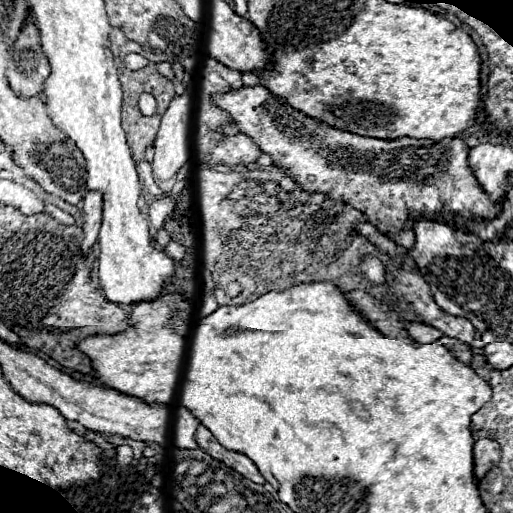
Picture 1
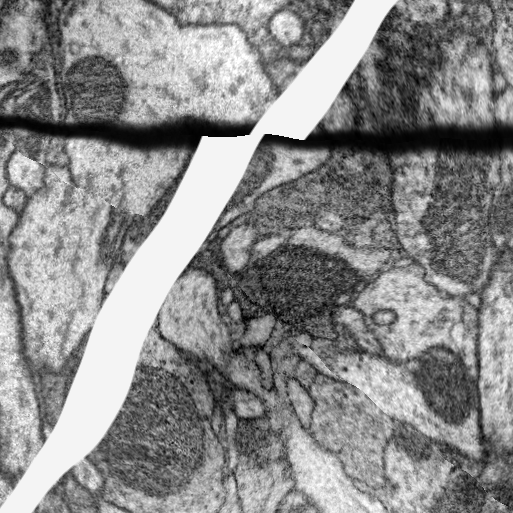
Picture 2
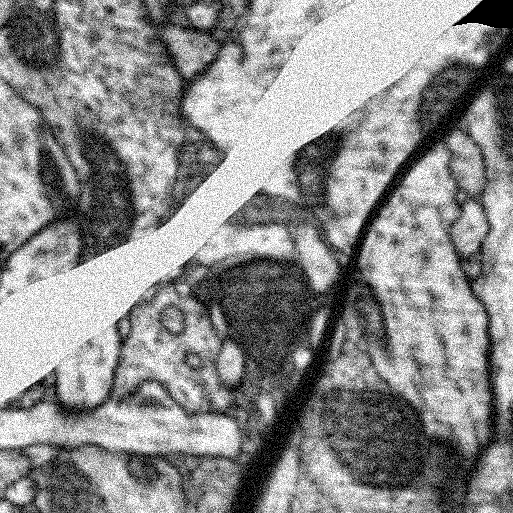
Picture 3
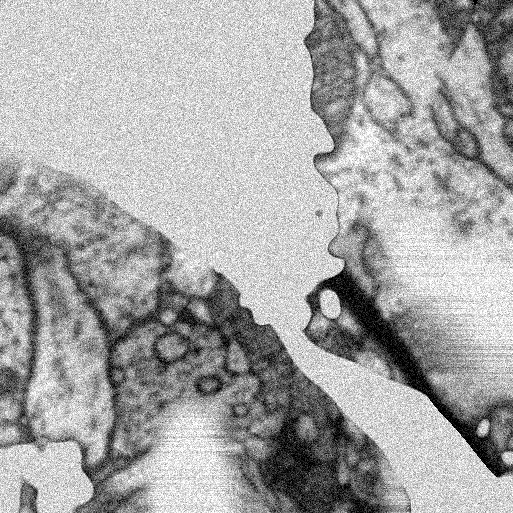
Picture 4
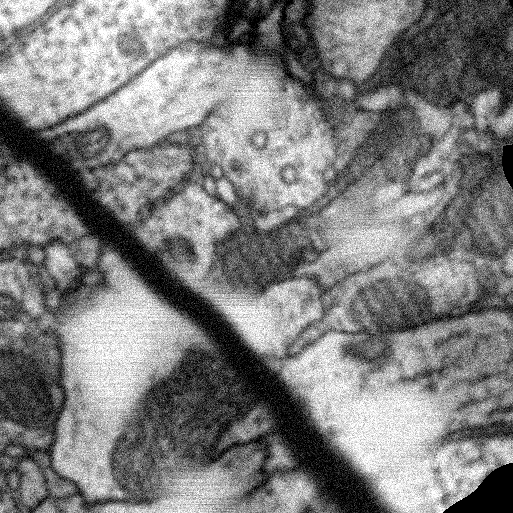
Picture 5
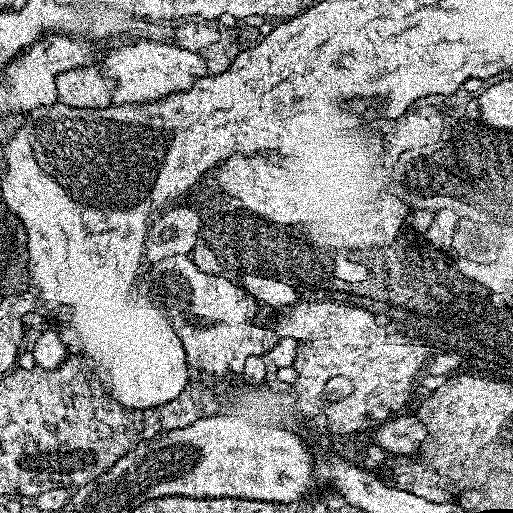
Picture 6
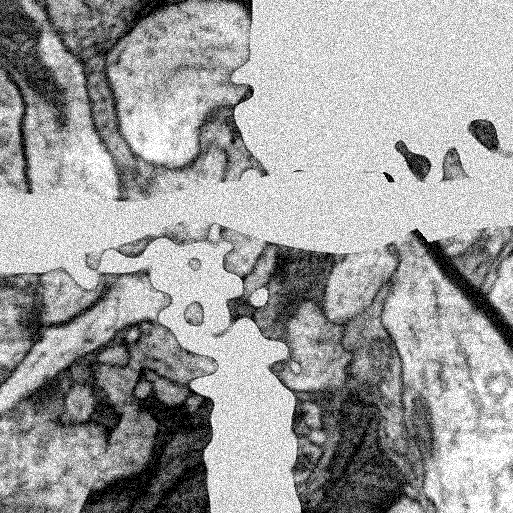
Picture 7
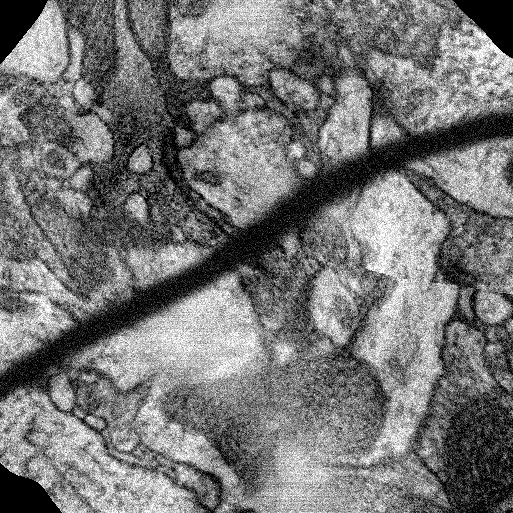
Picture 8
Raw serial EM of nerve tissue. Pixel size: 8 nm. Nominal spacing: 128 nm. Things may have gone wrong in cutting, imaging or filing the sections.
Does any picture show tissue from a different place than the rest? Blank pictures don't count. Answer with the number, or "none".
none

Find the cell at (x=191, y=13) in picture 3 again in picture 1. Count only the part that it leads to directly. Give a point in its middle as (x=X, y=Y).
(x=501, y=356)

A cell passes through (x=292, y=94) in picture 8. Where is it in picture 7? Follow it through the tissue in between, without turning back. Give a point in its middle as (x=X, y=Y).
(x=79, y=401)

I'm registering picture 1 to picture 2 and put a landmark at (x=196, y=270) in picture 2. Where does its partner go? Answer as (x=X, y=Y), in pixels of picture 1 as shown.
(x=180, y=285)

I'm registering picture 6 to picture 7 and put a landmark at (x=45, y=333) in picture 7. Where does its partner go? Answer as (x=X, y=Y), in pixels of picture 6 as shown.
(x=307, y=480)

